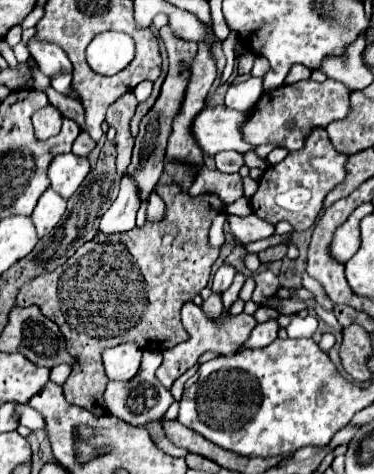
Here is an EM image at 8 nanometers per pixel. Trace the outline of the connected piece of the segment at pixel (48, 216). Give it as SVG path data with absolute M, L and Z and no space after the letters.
M47 188L43 192L43 196L39 198L39 202L35 206L35 212L31 214L35 230L39 232L39 238L49 234L57 226L63 212L65 212L65 200L57 192Z

